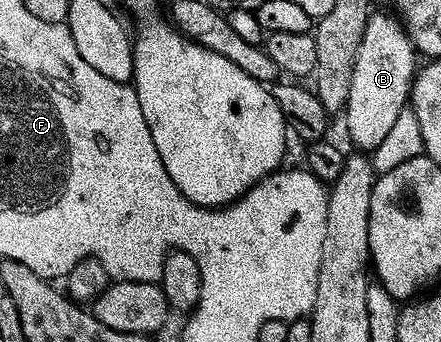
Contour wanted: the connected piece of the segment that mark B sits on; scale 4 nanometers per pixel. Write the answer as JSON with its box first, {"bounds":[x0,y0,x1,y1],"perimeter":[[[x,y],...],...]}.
{"bounds":[344,23,419,151],"perimeter":[[[372,23],[367,27],[356,55],[356,67],[352,67],[352,91],[348,91],[344,110],[346,133],[356,148],[372,151],[384,143],[396,119],[400,119],[400,111],[407,108],[419,65],[419,54],[401,24]]]}

